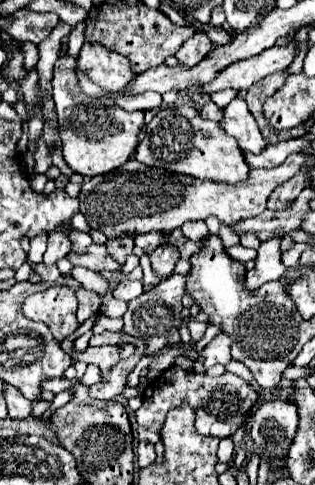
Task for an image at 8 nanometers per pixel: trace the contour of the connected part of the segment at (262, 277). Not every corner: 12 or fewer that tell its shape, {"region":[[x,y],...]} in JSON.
{"region":[[280,239],[260,245],[256,267],[246,273],[244,289],[256,291],[284,275]]}

